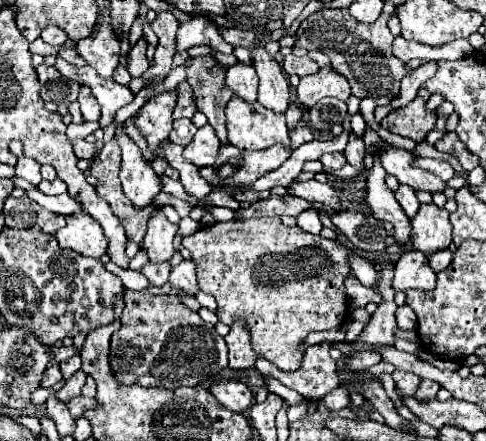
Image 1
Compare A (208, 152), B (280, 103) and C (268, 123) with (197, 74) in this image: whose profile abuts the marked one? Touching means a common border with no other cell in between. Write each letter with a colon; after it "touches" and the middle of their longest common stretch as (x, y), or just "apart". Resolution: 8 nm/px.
A: touches (215, 133)
B: apart
C: touches (225, 120)

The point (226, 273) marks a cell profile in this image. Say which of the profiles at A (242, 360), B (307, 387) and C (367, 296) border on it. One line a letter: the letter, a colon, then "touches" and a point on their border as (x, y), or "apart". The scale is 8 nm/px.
A: touches (249, 334)
B: touches (294, 369)
C: touches (346, 293)

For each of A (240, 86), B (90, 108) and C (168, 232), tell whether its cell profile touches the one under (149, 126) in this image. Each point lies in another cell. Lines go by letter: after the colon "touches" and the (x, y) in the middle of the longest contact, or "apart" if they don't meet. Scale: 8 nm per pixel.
A: apart
B: apart
C: apart

